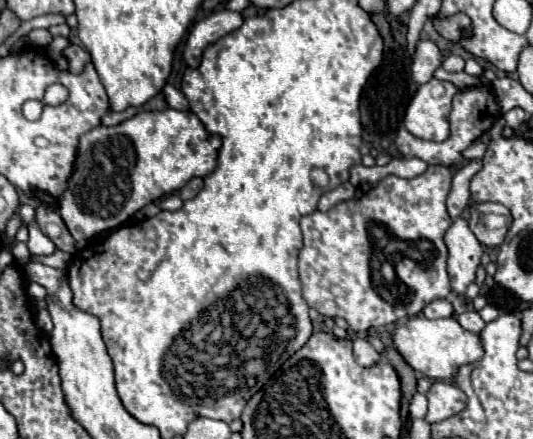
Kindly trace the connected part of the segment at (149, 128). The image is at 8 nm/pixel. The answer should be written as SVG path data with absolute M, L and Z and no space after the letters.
M137 112L117 126L97 126L83 134L67 188L59 198L59 214L75 238L77 250L103 230L119 228L143 206L181 190L191 178L207 176L217 162L219 138L209 140L201 120L191 112Z

